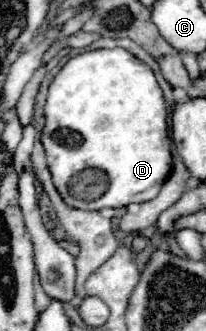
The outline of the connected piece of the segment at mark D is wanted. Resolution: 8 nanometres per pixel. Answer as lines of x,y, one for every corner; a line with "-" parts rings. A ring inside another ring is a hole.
113,48
113,50
89,50
83,54
77,54
73,58
69,58
69,62
59,70
59,74
55,76
55,80
49,86
49,96
47,96
47,104
45,104
45,128
41,134
41,142
45,146
47,152
47,162
49,162
49,170
53,176
53,182
57,186
57,190
61,192
63,200
79,210
101,210
101,208
121,208
121,206
129,206
133,202
147,202
153,200
163,182
167,180
171,166
173,166
173,158
171,158
171,138
169,138
169,126
167,126
167,108
165,108
165,100
163,100
163,92
155,80
153,70
143,64
139,58
135,58
131,52
123,50
123,48

